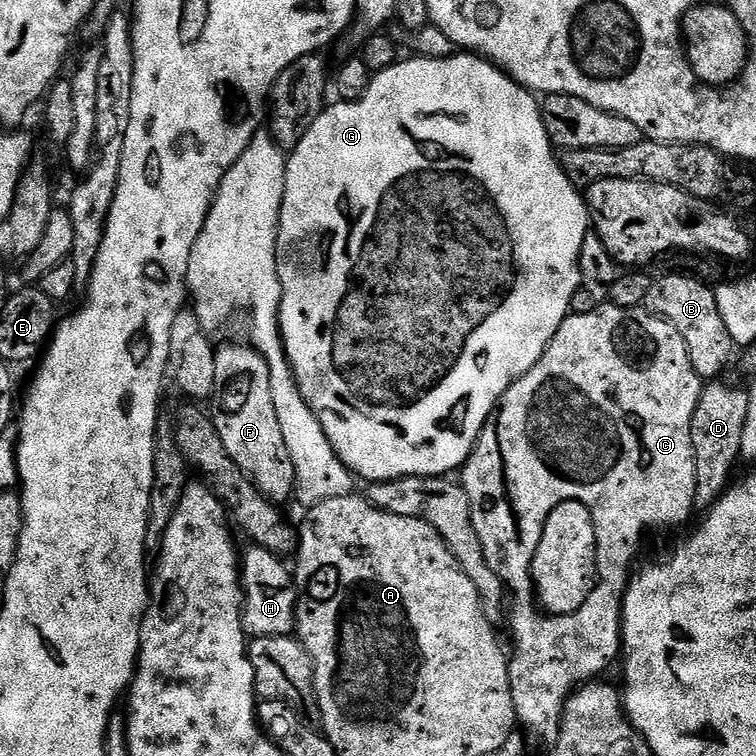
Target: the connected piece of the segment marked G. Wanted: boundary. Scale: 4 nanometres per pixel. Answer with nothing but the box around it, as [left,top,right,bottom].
[276,54,590,482]

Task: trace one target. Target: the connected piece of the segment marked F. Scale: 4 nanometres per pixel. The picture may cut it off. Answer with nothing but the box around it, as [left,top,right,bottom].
[210,343,296,506]

